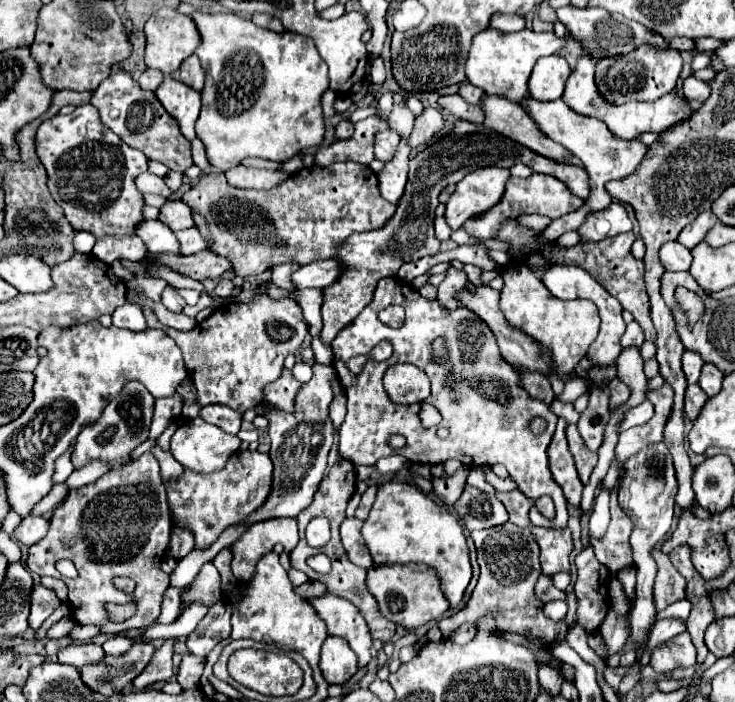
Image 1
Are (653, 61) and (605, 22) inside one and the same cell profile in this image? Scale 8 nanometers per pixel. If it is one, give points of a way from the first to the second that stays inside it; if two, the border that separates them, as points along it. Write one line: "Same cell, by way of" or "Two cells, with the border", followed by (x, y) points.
Two cells, with the border (596, 61), (609, 59), (613, 56), (622, 56), (623, 54), (634, 52), (642, 46), (651, 47), (654, 51), (671, 51), (672, 49)

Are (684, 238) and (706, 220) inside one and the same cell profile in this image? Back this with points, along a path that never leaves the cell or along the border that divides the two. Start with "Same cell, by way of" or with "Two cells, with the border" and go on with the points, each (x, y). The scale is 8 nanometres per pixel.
Same cell, by way of (685, 238)

